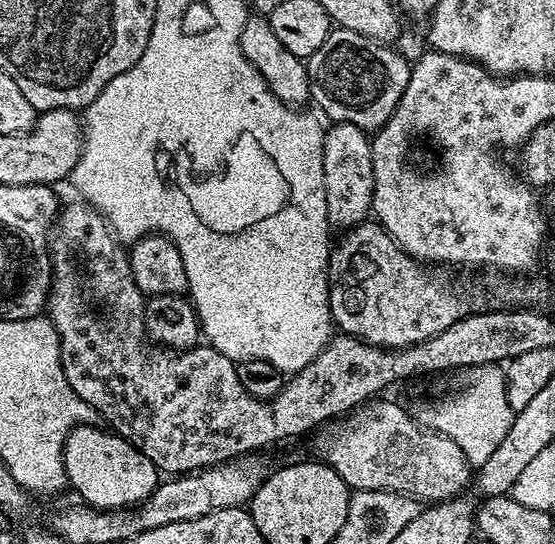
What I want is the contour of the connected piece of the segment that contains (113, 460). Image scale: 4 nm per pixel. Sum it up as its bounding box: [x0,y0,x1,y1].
[63,425,161,512]

